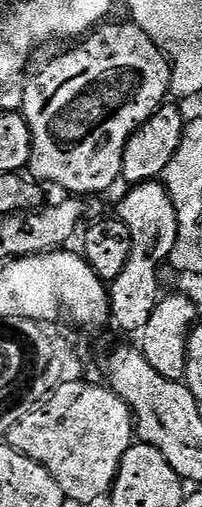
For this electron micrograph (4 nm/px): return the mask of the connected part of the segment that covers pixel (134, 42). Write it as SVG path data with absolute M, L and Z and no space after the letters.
M133 22L110 23L103 23L78 42L83 44L76 45L71 52L44 65L31 78L20 105L32 138L28 172L36 179L43 180L46 184L55 184L56 187L63 188L66 194L73 194L78 198L106 192L114 183L119 183L124 150L130 141L130 135L141 124L148 122L148 118L152 118L155 110L167 103L171 95L172 65L162 49L154 43L154 39Z

